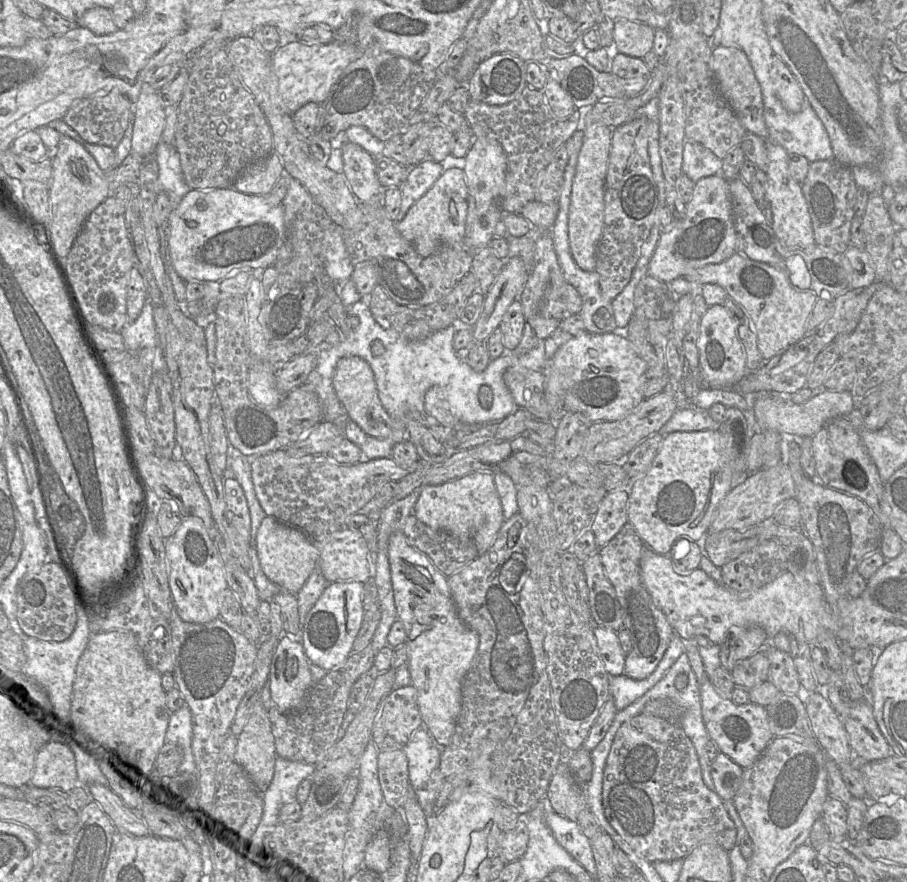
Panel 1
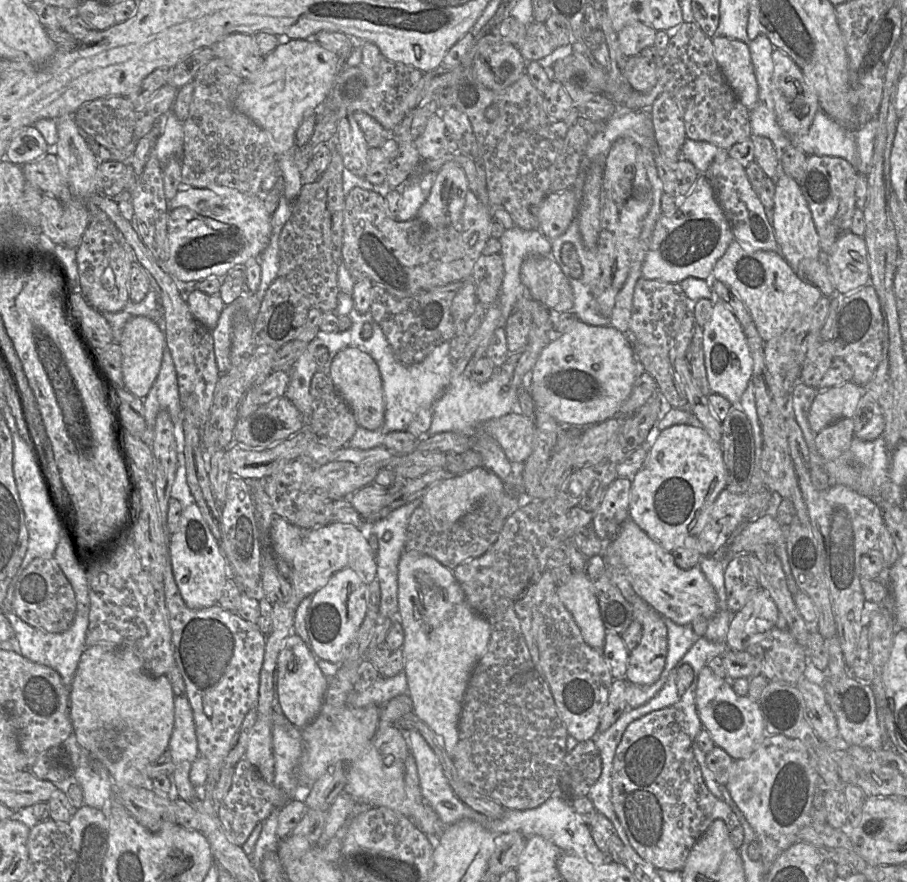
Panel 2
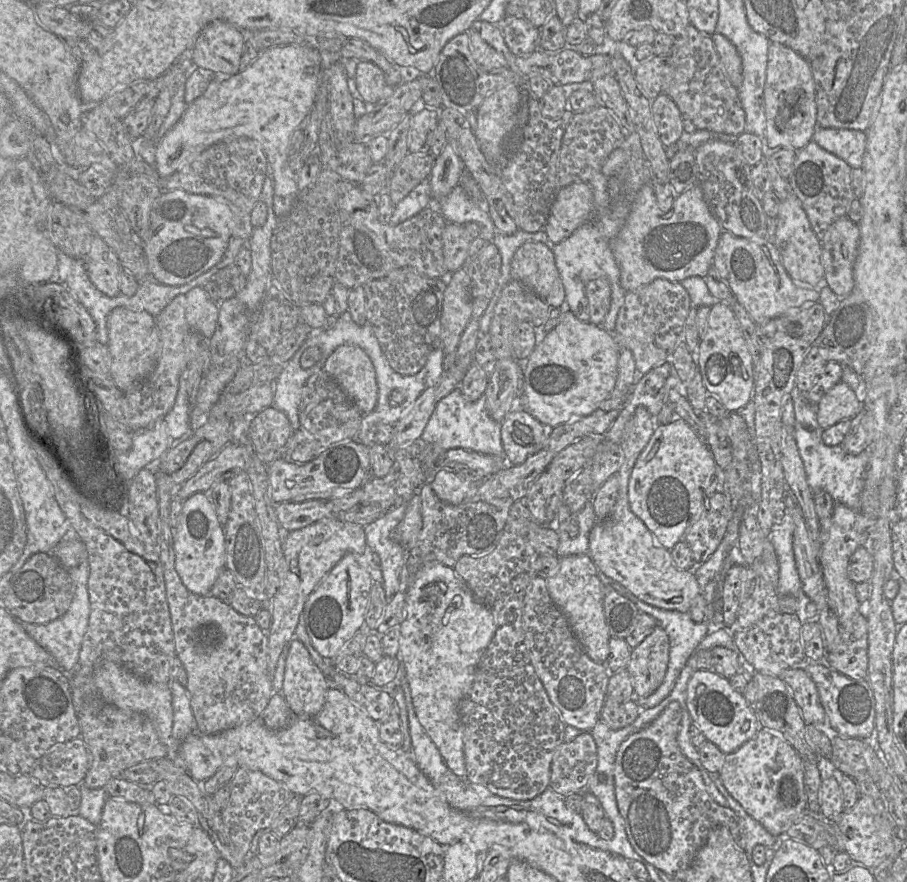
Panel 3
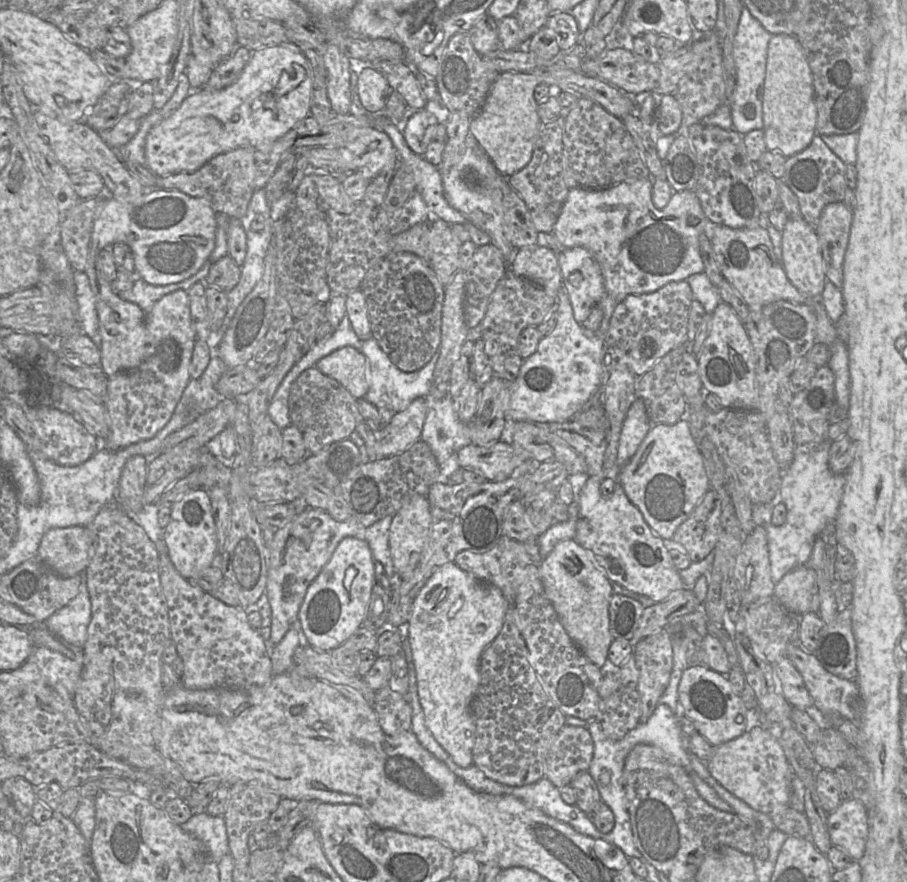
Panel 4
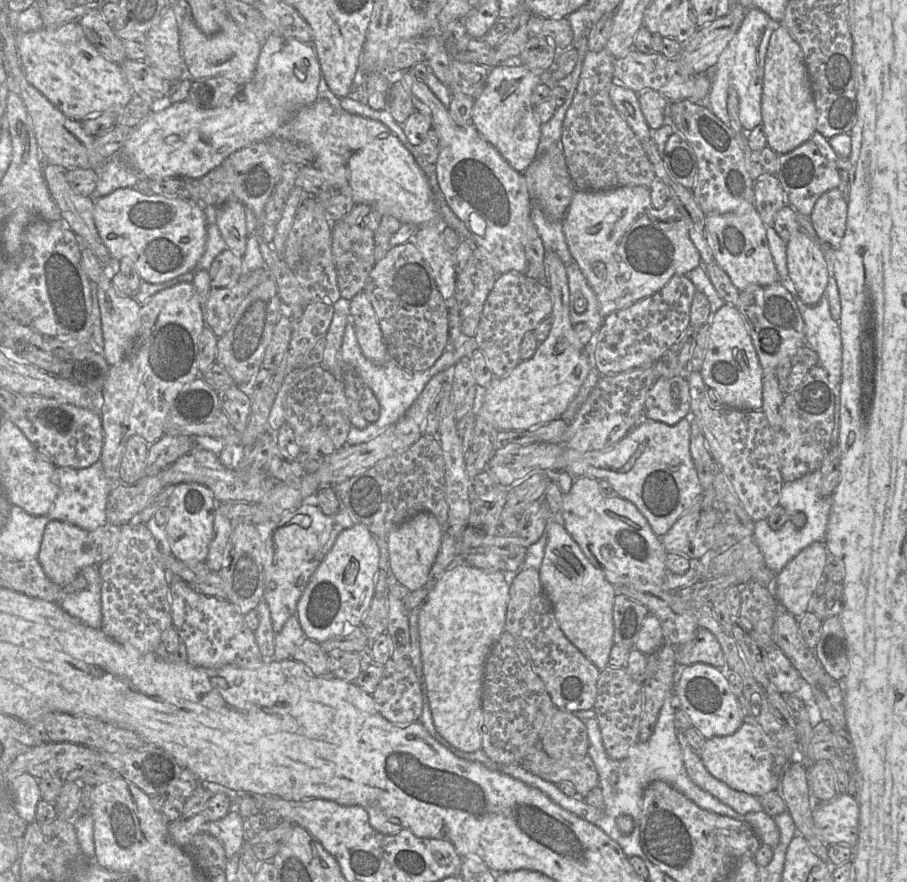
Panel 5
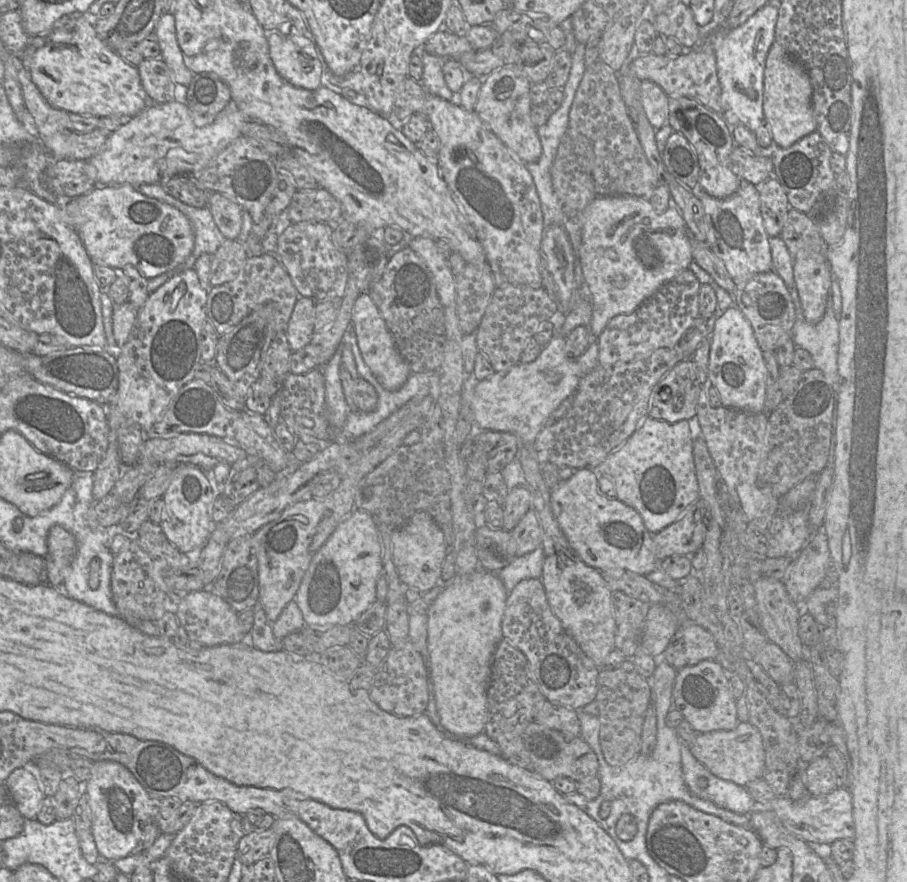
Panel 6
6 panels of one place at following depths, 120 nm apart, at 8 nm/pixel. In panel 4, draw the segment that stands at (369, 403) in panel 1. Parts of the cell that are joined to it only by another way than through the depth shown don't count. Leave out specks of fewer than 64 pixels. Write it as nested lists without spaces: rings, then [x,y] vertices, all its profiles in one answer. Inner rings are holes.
[[[346,346],[318,361],[316,365],[324,375],[338,381],[355,399],[365,398],[369,391],[369,369],[366,357],[357,349]]]

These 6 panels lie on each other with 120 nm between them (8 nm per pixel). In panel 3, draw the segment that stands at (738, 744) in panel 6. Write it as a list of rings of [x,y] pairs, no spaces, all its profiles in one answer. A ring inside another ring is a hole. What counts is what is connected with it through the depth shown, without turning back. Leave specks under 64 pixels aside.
[[[761,729],[736,751],[727,754],[719,777],[728,793],[750,816],[775,837],[784,837],[784,831],[794,819],[807,810],[803,758],[778,731]]]

